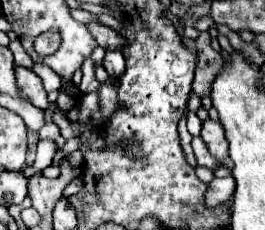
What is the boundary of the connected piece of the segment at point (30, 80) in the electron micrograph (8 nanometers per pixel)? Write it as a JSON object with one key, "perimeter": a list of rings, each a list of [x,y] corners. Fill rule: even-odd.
{"perimeter":[[[16,67],[16,79],[18,79],[18,87],[22,89],[24,95],[28,95],[28,99],[40,107],[40,109],[48,109],[48,99],[46,99],[46,91],[42,87],[42,79],[26,67]]]}

